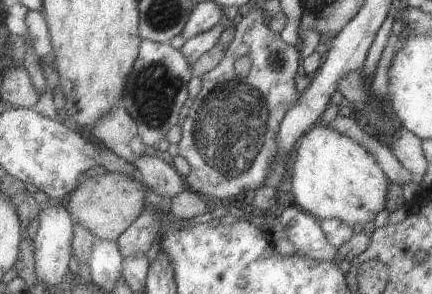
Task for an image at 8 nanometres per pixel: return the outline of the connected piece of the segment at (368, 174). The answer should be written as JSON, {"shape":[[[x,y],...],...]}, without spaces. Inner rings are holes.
{"shape":[[[316,123],[308,132],[299,137],[293,151],[294,163],[290,166],[290,185],[294,203],[317,219],[334,218],[352,227],[354,223],[364,225],[385,208],[389,179],[372,157],[372,154],[358,142],[340,135],[337,131]]]}

